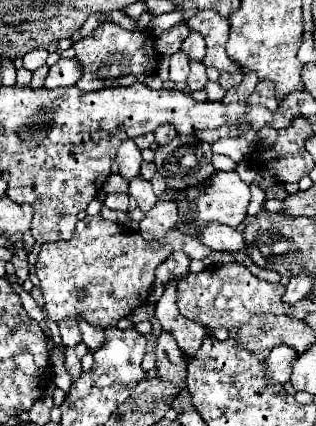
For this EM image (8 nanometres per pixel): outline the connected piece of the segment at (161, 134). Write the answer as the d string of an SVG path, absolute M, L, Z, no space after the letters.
M159 126L157 130L155 130L155 144L157 146L161 146L161 144L167 144L167 142L171 142L173 138L175 138L175 128L173 126Z

